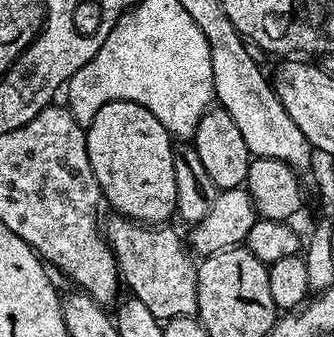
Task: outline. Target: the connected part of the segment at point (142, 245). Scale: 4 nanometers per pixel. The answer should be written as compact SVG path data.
M109 215L103 221L104 239L112 248L121 281L131 295L158 321L173 320L179 316L196 316L198 306L197 265L186 251L186 244L172 226L145 226L125 216Z

